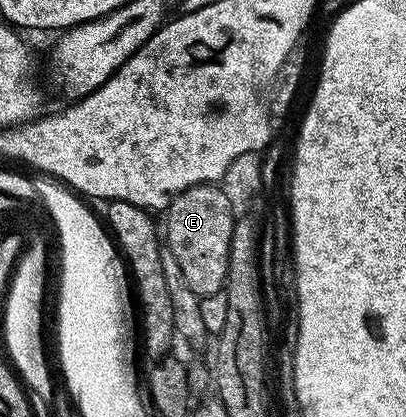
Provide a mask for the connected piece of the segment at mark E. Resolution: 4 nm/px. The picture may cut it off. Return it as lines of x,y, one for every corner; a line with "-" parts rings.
215,183
194,185
192,189
178,193
167,206
165,216
165,245
177,259
189,287
200,299
224,292
227,268
231,266
231,236
235,234
237,218
220,186

